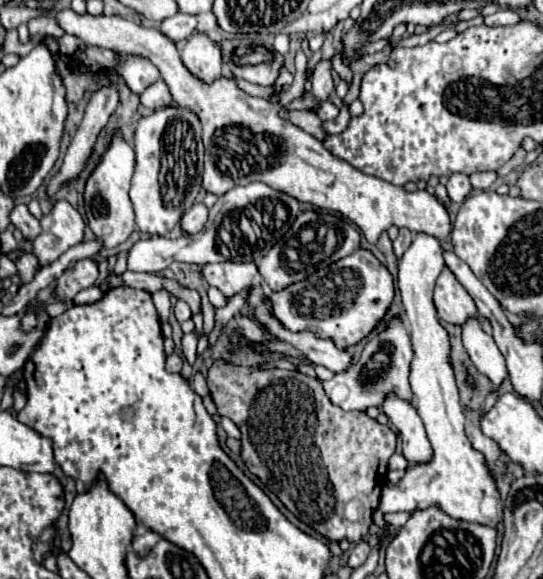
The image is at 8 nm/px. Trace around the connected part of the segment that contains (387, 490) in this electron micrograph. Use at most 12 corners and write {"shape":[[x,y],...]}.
{"shape":[[440,240],[398,264],[412,402],[434,450],[384,486],[382,512],[438,506],[496,526],[502,500],[464,434],[450,338],[434,310]]}

